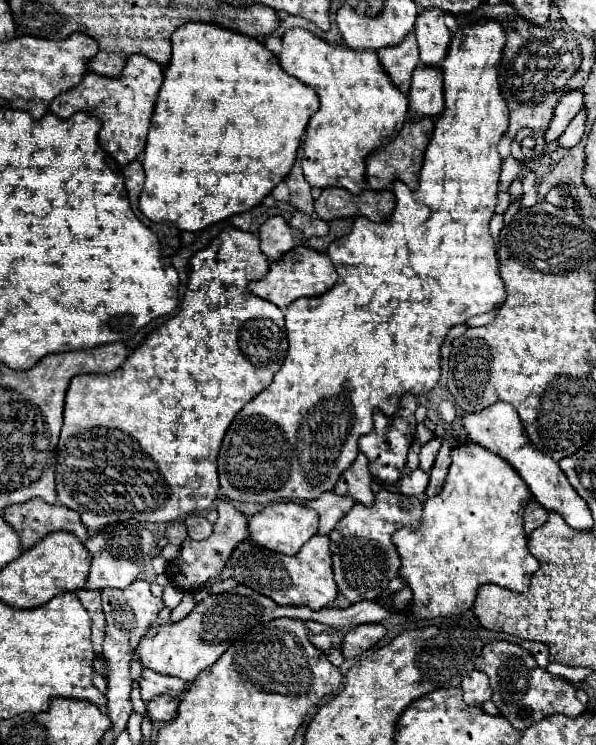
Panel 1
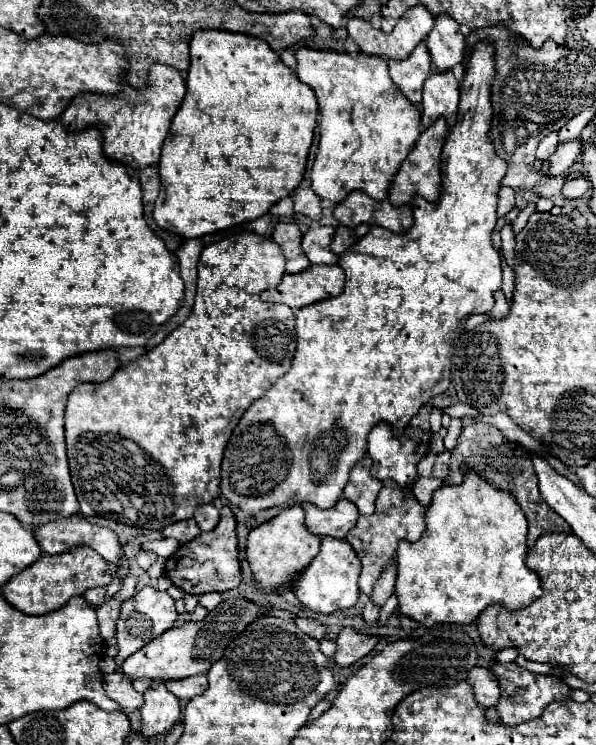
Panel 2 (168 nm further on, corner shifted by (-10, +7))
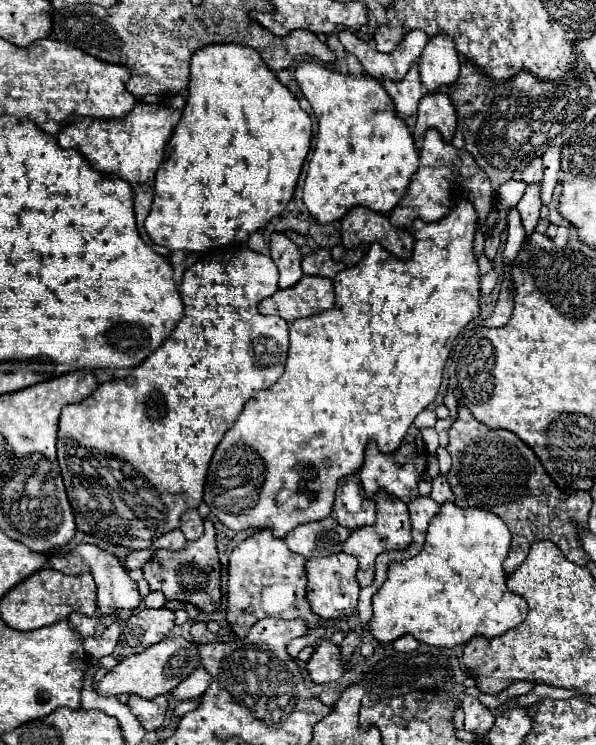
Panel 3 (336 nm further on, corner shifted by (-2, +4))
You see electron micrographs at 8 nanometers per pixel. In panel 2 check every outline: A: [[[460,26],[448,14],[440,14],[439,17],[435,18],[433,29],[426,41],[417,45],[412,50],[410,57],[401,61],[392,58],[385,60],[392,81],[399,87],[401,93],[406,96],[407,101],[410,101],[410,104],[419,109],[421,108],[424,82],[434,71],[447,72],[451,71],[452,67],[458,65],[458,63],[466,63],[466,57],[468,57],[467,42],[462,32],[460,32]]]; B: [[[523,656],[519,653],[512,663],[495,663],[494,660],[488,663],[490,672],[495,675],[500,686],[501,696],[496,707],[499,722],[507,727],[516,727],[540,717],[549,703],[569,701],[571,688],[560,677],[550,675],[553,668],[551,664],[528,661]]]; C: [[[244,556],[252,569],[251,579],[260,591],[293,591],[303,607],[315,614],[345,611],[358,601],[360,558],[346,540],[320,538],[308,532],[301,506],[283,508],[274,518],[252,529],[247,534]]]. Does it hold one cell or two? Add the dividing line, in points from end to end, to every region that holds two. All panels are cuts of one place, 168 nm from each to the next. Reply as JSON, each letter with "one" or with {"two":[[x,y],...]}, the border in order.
{"A":{"two":[[425,42],[424,44],[434,70]]},"B":{"two":[[513,662],[531,672],[549,674]]},"C":{"two":[[321,538],[318,551],[297,577],[292,588],[293,590]]}}

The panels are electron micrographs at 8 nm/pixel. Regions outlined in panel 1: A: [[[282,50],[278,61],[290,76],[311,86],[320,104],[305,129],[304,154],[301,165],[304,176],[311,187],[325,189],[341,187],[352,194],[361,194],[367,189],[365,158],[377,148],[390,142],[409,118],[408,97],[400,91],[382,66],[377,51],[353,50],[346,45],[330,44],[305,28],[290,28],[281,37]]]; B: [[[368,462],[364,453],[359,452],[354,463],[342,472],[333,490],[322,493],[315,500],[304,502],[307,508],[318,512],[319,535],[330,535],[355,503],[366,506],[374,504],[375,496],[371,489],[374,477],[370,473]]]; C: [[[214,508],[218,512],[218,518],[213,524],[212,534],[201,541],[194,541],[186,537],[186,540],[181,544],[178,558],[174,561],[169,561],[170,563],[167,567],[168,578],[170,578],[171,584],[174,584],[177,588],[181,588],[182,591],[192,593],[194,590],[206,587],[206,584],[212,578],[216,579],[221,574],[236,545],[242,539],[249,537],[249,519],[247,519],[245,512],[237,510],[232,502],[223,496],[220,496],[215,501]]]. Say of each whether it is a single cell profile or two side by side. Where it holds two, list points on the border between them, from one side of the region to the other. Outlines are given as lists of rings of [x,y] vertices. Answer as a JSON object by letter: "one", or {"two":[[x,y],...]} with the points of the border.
{"A":"one","B":{"two":[[332,491],[348,495],[355,502]]},"C":"one"}

